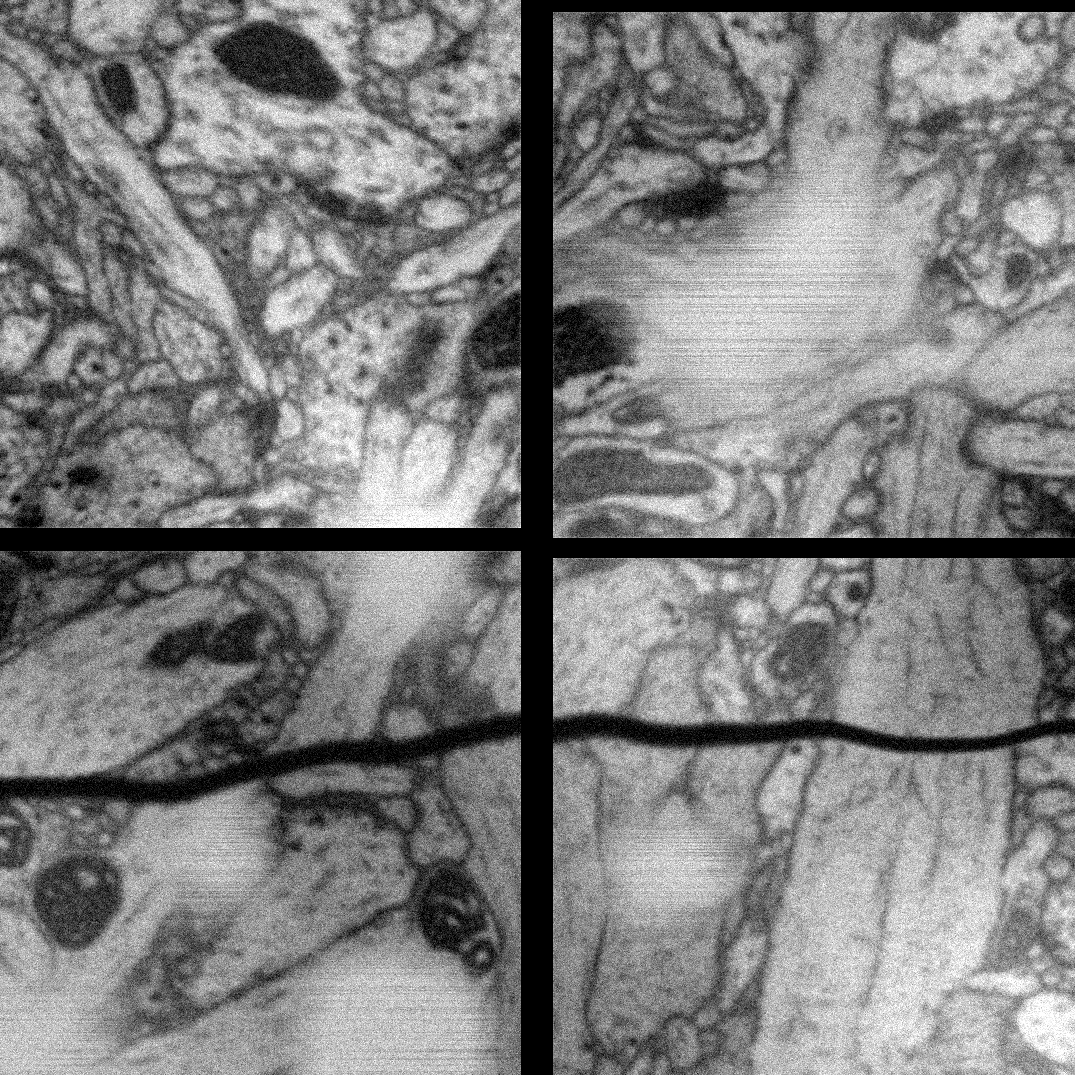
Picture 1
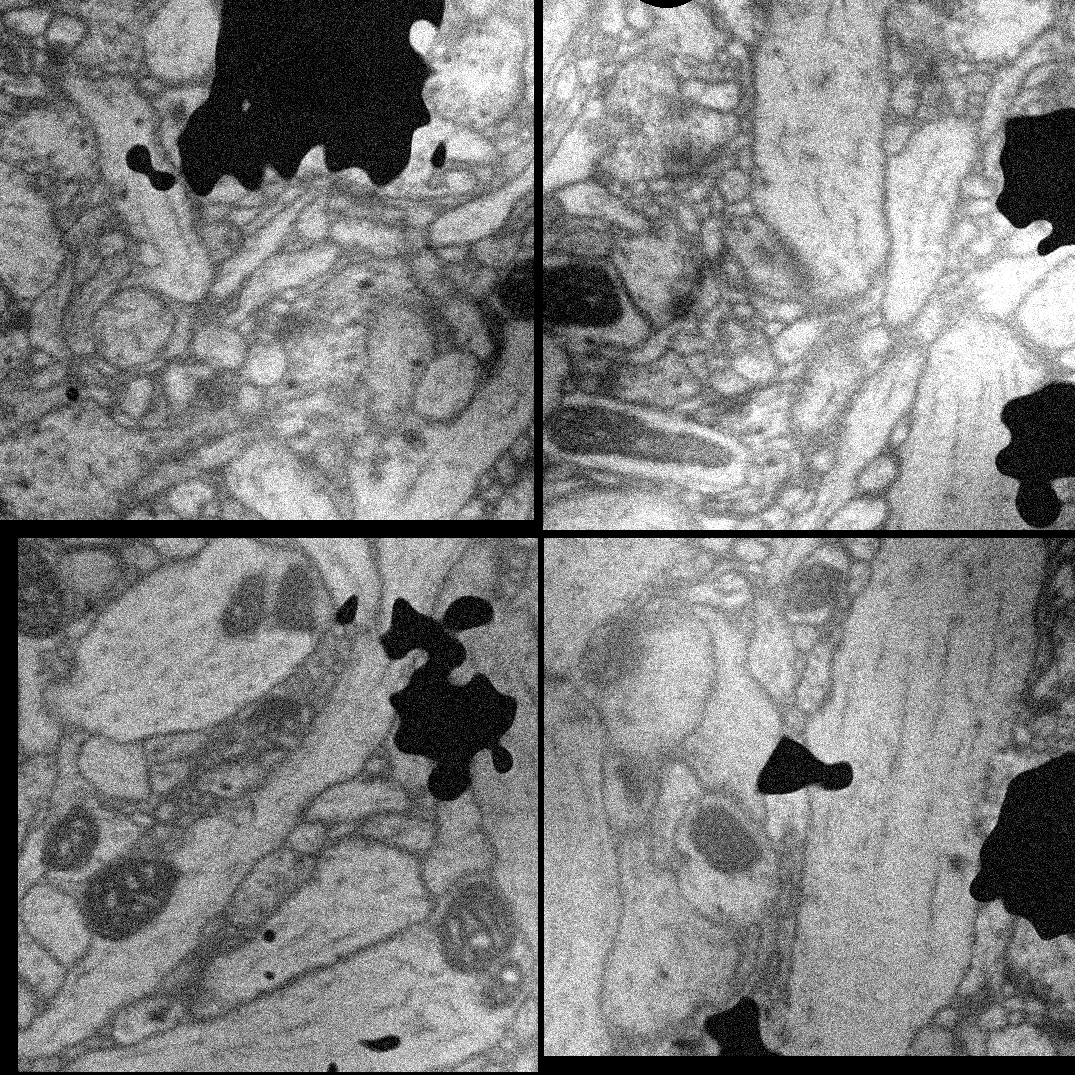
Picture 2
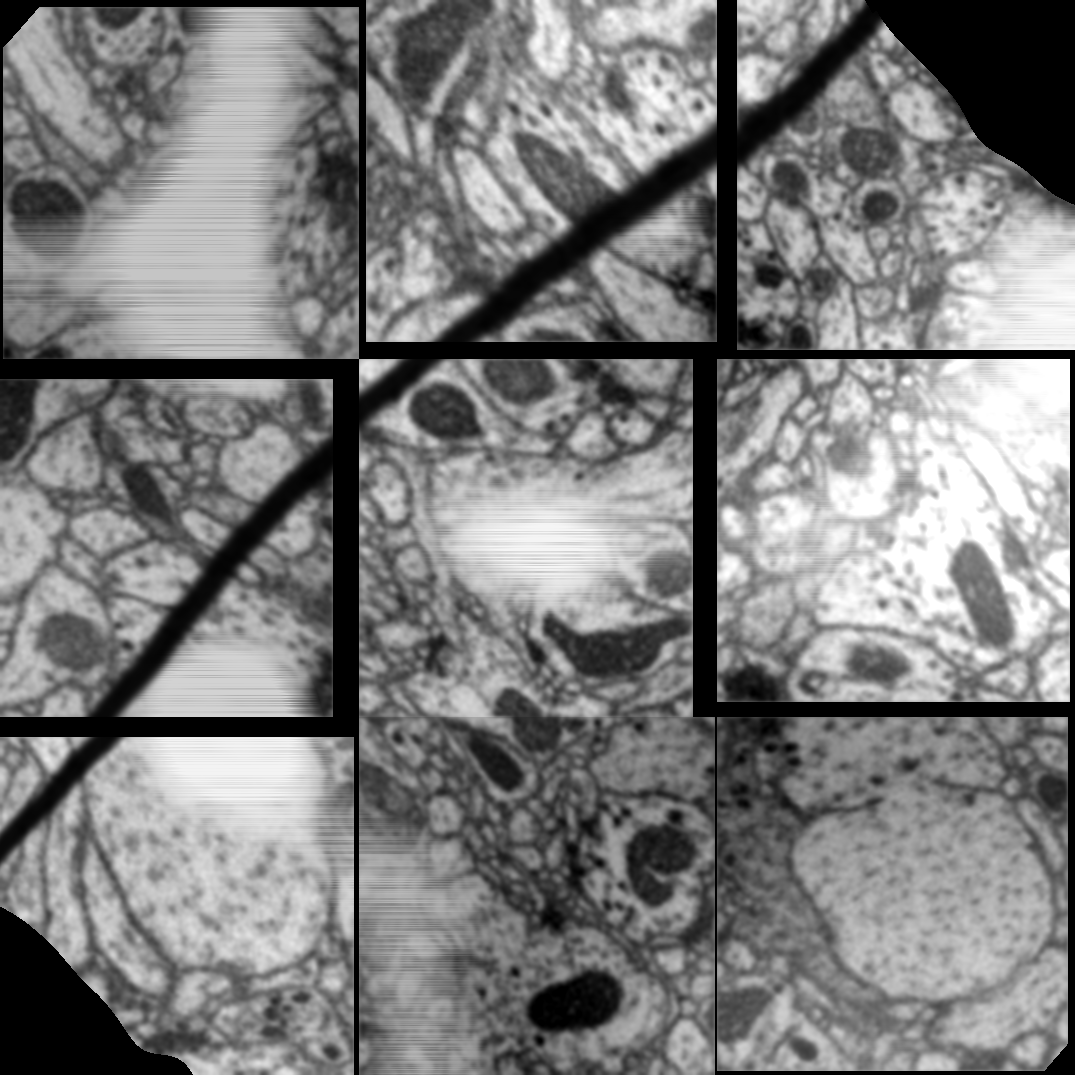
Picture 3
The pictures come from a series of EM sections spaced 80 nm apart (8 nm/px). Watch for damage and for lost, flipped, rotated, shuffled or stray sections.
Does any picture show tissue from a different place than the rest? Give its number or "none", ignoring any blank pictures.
3

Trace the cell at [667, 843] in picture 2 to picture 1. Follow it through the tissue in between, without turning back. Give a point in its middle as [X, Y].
[675, 810]

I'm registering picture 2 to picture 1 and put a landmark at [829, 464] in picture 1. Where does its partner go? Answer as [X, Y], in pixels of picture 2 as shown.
[859, 428]

